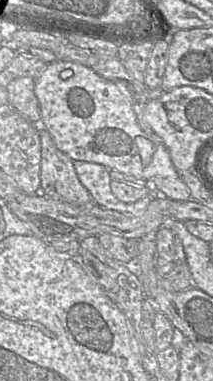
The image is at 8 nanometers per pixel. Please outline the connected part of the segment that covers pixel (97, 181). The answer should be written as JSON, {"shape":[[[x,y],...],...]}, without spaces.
{"shape":[[[78,160],[73,163],[78,179],[90,193],[93,202],[102,208],[122,213],[140,214],[153,199],[154,193],[149,193],[136,202],[123,202],[111,191],[110,170],[98,163]]]}

